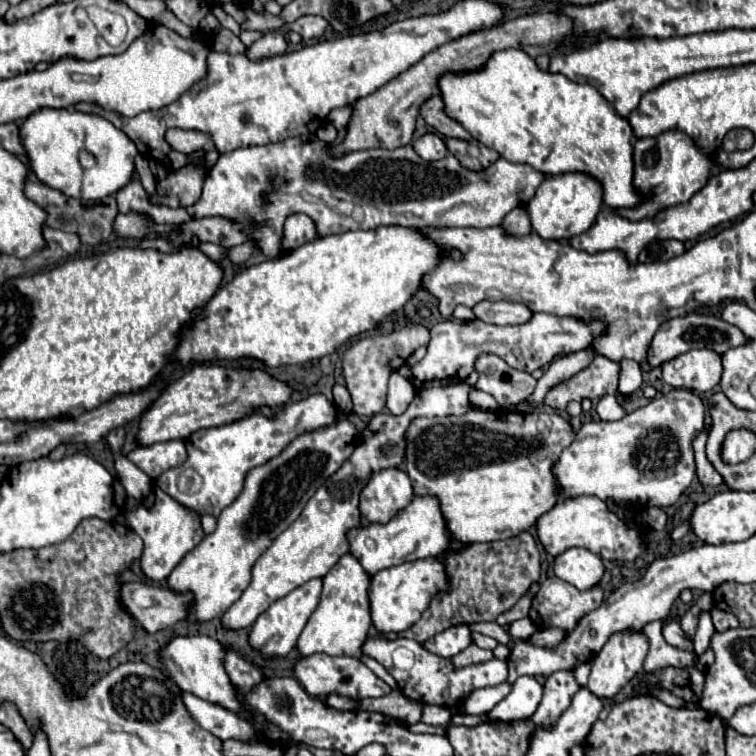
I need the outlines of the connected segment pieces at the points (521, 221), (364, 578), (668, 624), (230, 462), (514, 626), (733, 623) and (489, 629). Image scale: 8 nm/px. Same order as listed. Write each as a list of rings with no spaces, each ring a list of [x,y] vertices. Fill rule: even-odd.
[[[523,207],[513,209],[511,213],[505,215],[503,219],[503,227],[507,233],[511,235],[529,235],[531,233],[531,223],[529,223],[529,215]]]
[[[345,553],[337,565],[323,577],[323,591],[321,601],[315,609],[315,613],[309,617],[299,641],[297,651],[301,657],[309,657],[313,653],[327,653],[327,655],[349,655],[349,657],[361,657],[361,645],[367,639],[367,631],[371,627],[369,617],[369,589],[371,577],[365,573],[361,563]]]
[[[665,621],[663,623],[663,637],[673,647],[679,647],[679,649],[685,649],[685,651],[693,651],[693,643],[685,639],[685,633],[679,627],[677,621]]]
[[[317,393],[299,403],[289,405],[287,409],[277,409],[273,419],[267,419],[263,415],[247,415],[239,421],[233,421],[221,427],[199,429],[185,439],[187,455],[189,455],[187,461],[179,467],[165,471],[161,477],[157,477],[157,487],[169,497],[173,497],[177,503],[181,503],[183,507],[195,511],[199,517],[201,515],[219,517],[219,513],[225,507],[229,507],[241,493],[243,479],[249,469],[277,457],[283,451],[283,447],[289,441],[293,441],[297,435],[331,425],[335,417],[337,417],[337,409],[325,399],[325,395]],[[185,469],[193,469],[201,477],[199,491],[179,491],[177,481]]]
[[[525,617],[525,619],[519,619],[519,621],[511,623],[509,633],[517,639],[529,639],[533,633],[537,633],[537,627],[533,625],[533,621],[529,617]]]
[[[717,607],[711,609],[711,618],[717,631],[727,631],[731,627],[739,627],[739,621],[737,621],[737,617],[733,613],[723,611]]]
[[[473,623],[473,625],[469,625],[469,629],[477,631],[477,633],[483,633],[483,635],[489,635],[489,637],[497,639],[499,643],[509,643],[509,639],[511,639],[509,633],[497,623]]]

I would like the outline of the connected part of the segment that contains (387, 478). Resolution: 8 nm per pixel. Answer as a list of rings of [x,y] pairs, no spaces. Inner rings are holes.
[[[403,469],[371,473],[359,497],[361,515],[371,523],[387,523],[413,497],[411,479]]]

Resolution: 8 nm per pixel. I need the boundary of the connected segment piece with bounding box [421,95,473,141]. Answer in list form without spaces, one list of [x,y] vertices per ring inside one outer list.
[[[433,95],[429,101],[425,101],[425,105],[421,107],[421,117],[427,121],[429,127],[433,127],[437,133],[441,133],[445,137],[473,141],[473,135],[459,121],[453,121],[445,113],[445,103],[443,103],[441,95]]]

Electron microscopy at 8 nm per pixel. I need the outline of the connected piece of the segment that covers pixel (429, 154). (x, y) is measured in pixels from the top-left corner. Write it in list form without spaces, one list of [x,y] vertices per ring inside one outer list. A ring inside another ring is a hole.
[[[427,133],[427,135],[419,137],[419,139],[415,139],[413,149],[425,161],[439,161],[439,159],[443,159],[447,155],[445,143],[433,133]]]

